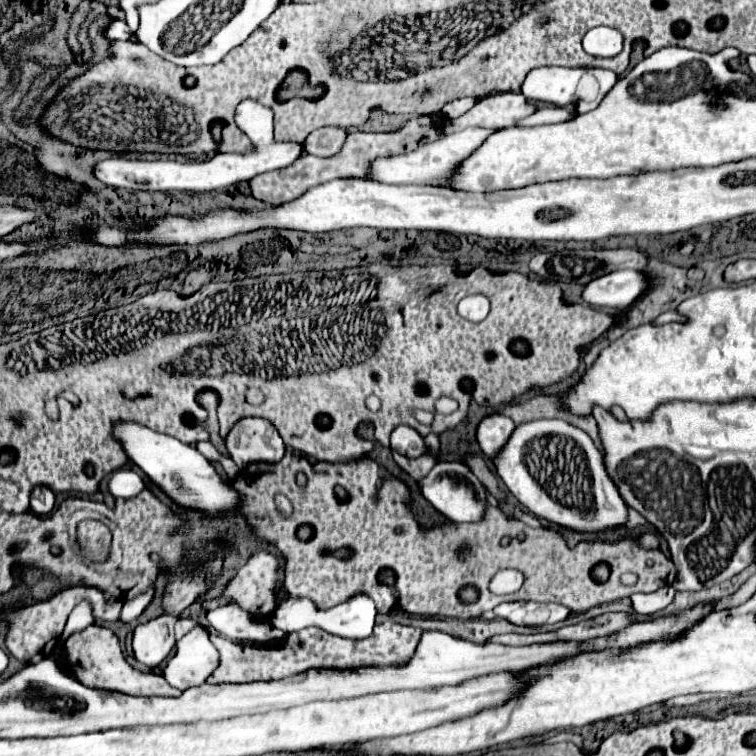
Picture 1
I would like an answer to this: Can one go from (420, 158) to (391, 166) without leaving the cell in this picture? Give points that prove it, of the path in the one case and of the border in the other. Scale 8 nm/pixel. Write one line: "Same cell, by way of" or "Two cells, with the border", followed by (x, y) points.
Same cell, by way of (405, 160)

